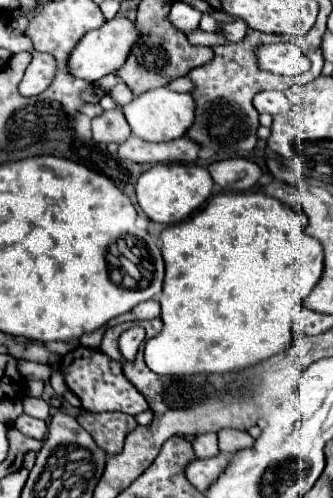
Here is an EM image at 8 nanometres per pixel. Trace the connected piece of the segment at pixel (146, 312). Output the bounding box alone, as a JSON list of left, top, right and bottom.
[110,299,160,325]

